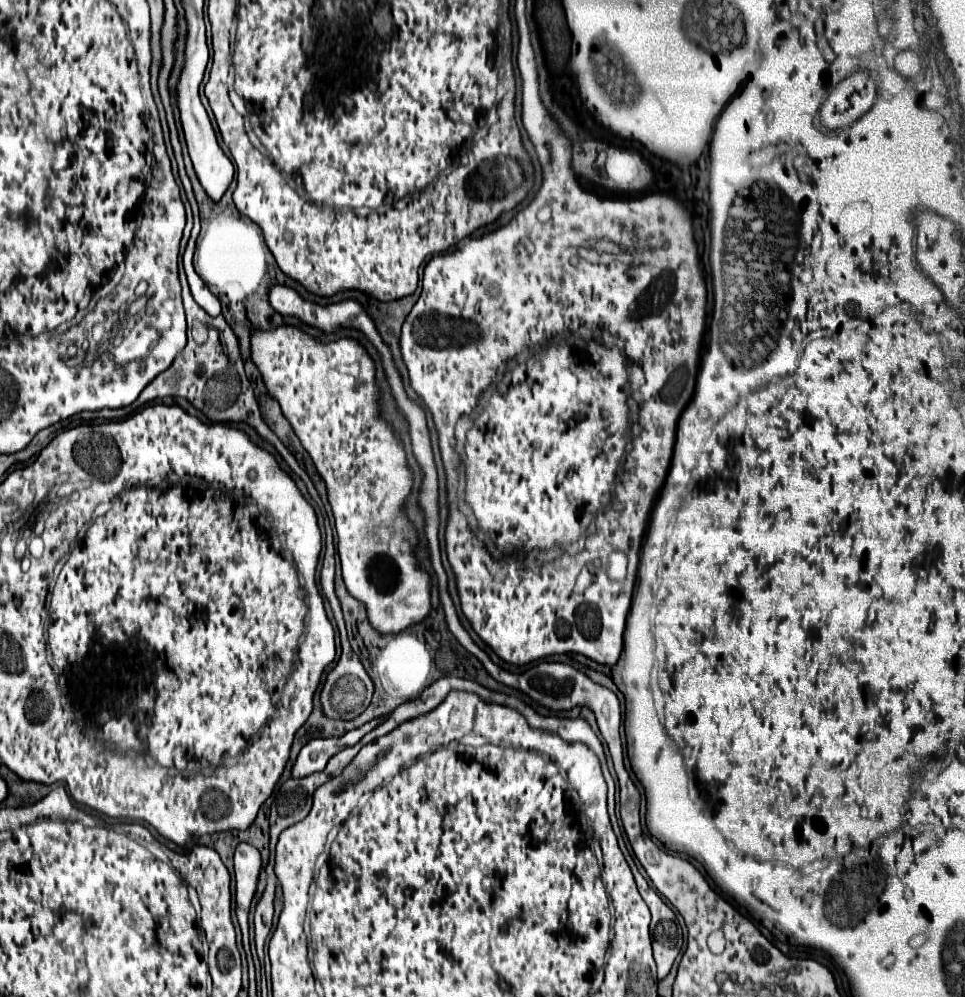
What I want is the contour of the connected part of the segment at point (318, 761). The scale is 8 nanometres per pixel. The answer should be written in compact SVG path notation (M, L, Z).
M377 717L377 719L365 723L359 729L347 731L343 737L313 739L313 741L309 741L301 749L301 753L299 753L299 757L297 757L295 765L293 765L293 777L307 777L307 775L323 771L325 765L327 765L327 761L333 755L337 755L345 747L353 747L357 743L357 739L361 739L363 735L367 735L369 731L373 731L375 727L379 727L383 721L385 721L385 717Z

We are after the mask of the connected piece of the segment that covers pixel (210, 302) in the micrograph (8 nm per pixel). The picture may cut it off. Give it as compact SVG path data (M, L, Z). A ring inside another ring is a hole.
M197 229L193 231L193 239L189 241L187 249L185 249L185 255L183 255L183 265L185 265L185 275L187 275L187 281L189 281L189 287L191 287L191 295L195 299L197 305L201 305L209 315L217 317L219 311L221 311L221 305L219 305L219 299L205 287L205 283L201 283L201 277L195 273L193 269L193 245L195 245L195 235L197 235Z

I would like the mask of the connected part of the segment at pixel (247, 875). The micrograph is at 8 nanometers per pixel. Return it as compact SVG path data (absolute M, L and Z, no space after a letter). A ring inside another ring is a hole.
M241 843L235 851L235 881L237 881L237 921L243 933L243 945L249 945L249 911L253 897L257 893L257 883L261 875L261 853L247 845Z

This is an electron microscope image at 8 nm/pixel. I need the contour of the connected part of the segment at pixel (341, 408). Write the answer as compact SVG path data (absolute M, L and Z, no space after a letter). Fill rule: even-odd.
M287 325L277 327L273 331L253 331L253 335L251 335L251 349L253 349L253 361L257 363L263 379L265 379L265 385L269 387L269 393L279 401L279 405L283 409L283 415L293 425L297 437L301 439L303 447L311 455L317 471L321 473L323 481L327 483L329 503L333 507L335 529L337 529L337 535L339 535L339 559L341 559L341 569L343 569L343 581L345 581L349 593L355 599L359 599L359 601L365 603L367 613L369 613L369 621L371 621L371 625L379 633L399 633L399 631L407 629L409 625L419 623L421 619L427 617L427 613L431 609L431 603L429 603L429 575L417 567L417 561L411 555L411 545L416 546L418 544L418 534L408 519L405 519L401 515L401 505L403 505L405 497L411 491L411 473L407 469L403 447L397 443L391 427L383 419L379 419L379 415L377 415L377 395L379 395L379 389L375 387L375 367L373 367L373 361L369 359L369 355L365 353L365 349L357 341L353 341L353 339L339 339L339 341L333 341L333 343L319 343L313 337L305 335L303 331L299 331L295 327L287 327Z

